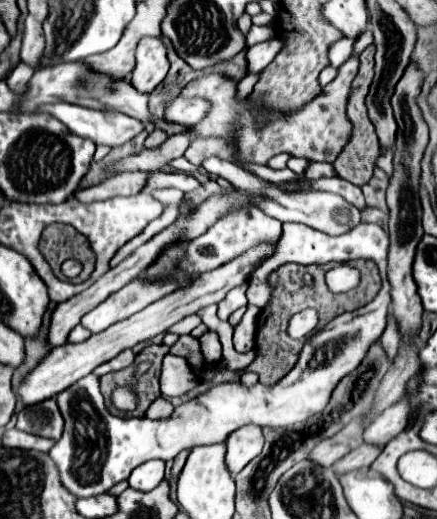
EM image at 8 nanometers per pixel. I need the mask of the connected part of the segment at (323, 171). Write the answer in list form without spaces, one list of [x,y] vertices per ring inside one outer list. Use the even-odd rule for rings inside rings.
[[[312,163],[306,169],[308,179],[320,179],[320,177],[336,177],[332,163]]]

